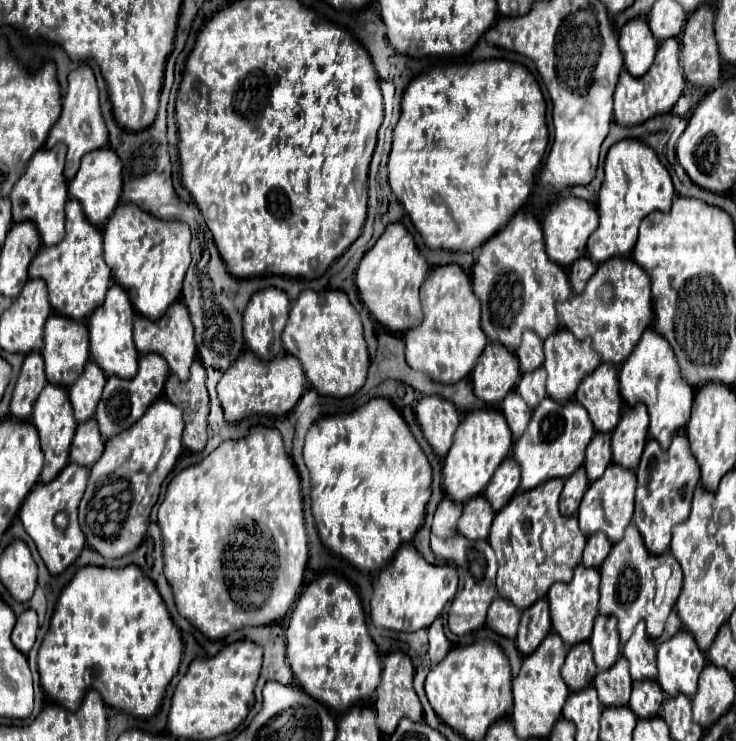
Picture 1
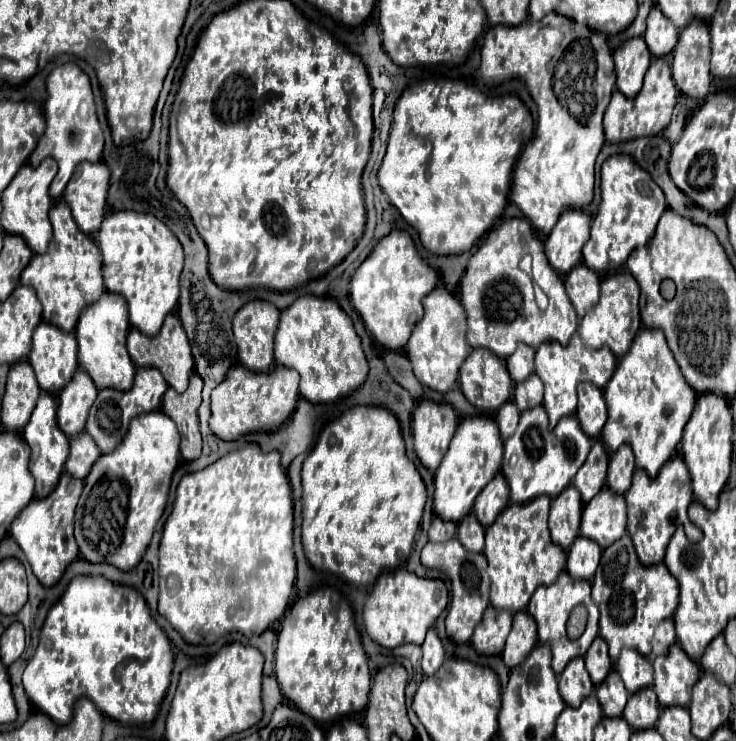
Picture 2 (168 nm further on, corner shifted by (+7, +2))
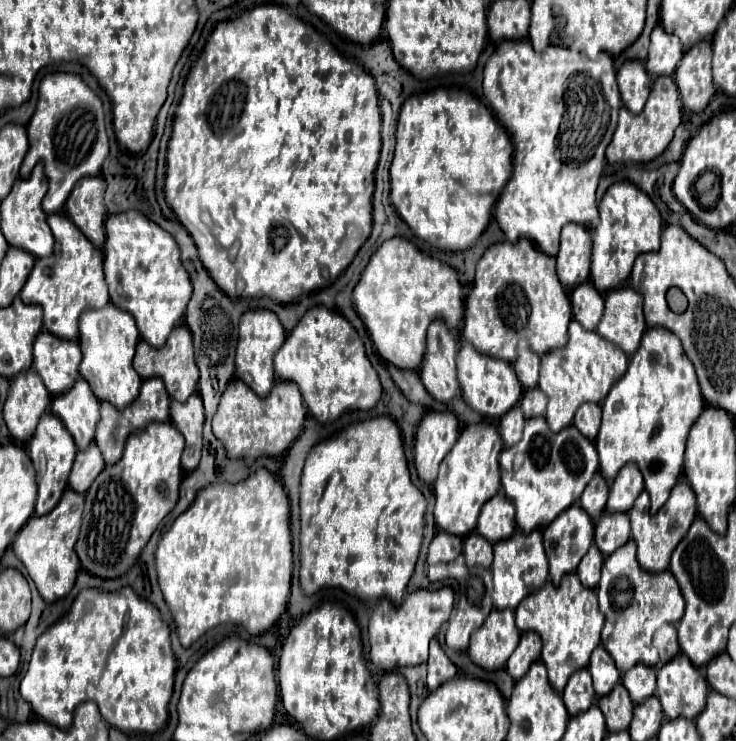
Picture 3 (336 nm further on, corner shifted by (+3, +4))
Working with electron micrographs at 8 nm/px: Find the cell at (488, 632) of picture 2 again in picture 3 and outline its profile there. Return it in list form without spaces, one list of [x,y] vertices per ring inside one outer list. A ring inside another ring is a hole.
[[[492,609],[486,623],[472,635],[468,655],[470,659],[488,669],[502,669],[520,641],[520,631],[514,623],[512,609]]]

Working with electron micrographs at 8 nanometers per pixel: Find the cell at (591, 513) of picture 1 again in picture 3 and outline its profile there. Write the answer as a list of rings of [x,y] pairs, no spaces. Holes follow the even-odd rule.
[[[602,513],[594,525],[594,543],[602,555],[610,555],[630,539],[630,519],[626,513]]]

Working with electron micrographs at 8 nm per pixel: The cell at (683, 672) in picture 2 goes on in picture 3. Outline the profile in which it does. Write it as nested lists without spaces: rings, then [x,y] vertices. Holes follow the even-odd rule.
[[[678,653],[670,663],[664,663],[656,675],[656,695],[668,719],[674,719],[676,715],[694,719],[702,711],[706,705],[708,683],[690,659],[686,659],[686,655]]]

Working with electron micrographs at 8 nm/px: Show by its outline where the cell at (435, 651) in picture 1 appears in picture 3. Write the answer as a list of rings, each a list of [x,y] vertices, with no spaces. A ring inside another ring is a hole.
[[[434,637],[430,641],[430,657],[428,657],[428,677],[426,677],[428,689],[434,691],[440,683],[452,679],[456,673],[458,673],[456,665],[446,657],[442,647],[438,645],[438,639]]]

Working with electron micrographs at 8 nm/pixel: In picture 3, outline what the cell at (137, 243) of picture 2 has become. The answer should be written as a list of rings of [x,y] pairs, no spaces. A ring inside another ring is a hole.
[[[126,211],[118,215],[108,215],[106,219],[106,243],[104,243],[104,275],[106,283],[110,287],[110,301],[128,311],[138,325],[138,331],[142,333],[142,339],[150,343],[152,347],[162,347],[172,331],[174,325],[178,325],[184,317],[184,309],[188,305],[192,285],[188,279],[188,271],[184,269],[180,261],[180,251],[174,239],[170,239],[170,233],[166,233],[160,225],[144,217],[140,211]]]

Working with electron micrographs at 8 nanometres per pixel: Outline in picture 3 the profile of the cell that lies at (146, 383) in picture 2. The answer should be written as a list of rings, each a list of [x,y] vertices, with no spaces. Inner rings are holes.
[[[144,379],[138,399],[134,399],[134,403],[122,411],[116,409],[112,403],[102,401],[100,403],[100,421],[96,427],[94,441],[100,447],[106,465],[114,465],[122,457],[124,443],[132,431],[144,429],[150,421],[168,421],[168,417],[170,417],[168,409],[170,409],[170,395],[166,395],[166,387],[162,387],[162,379]]]

